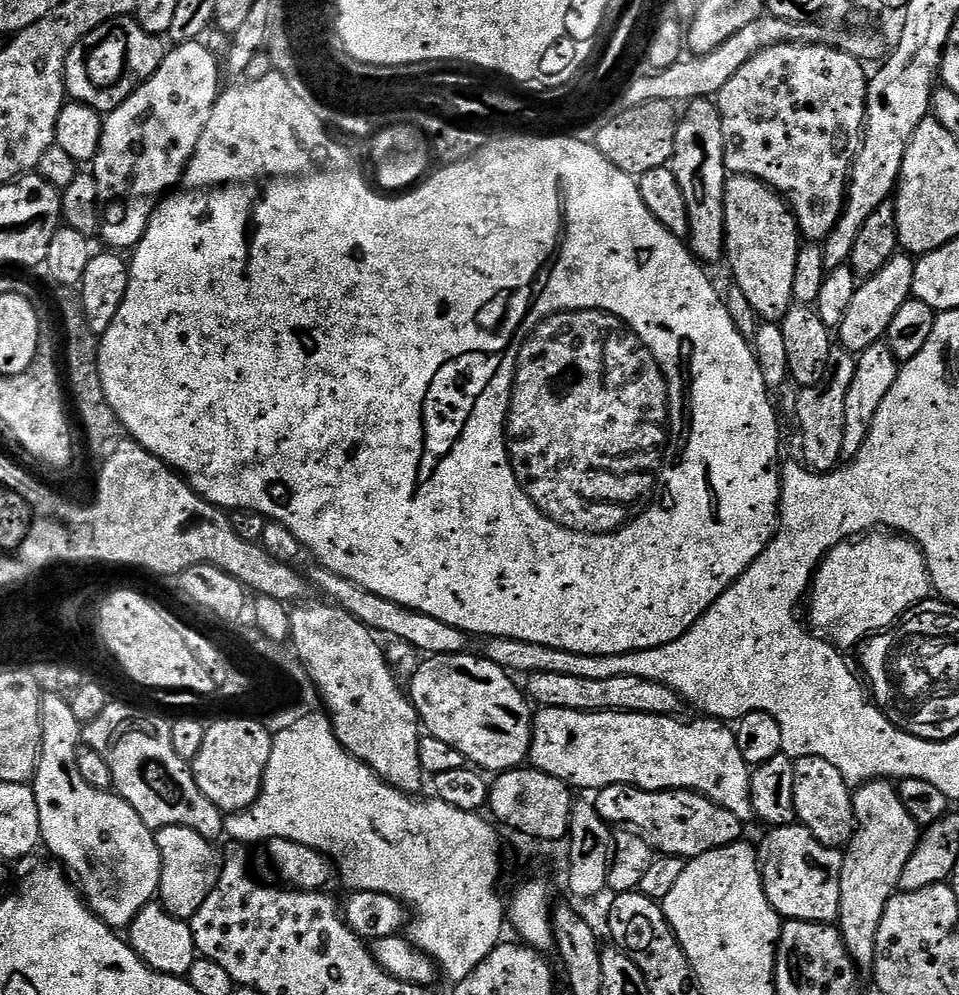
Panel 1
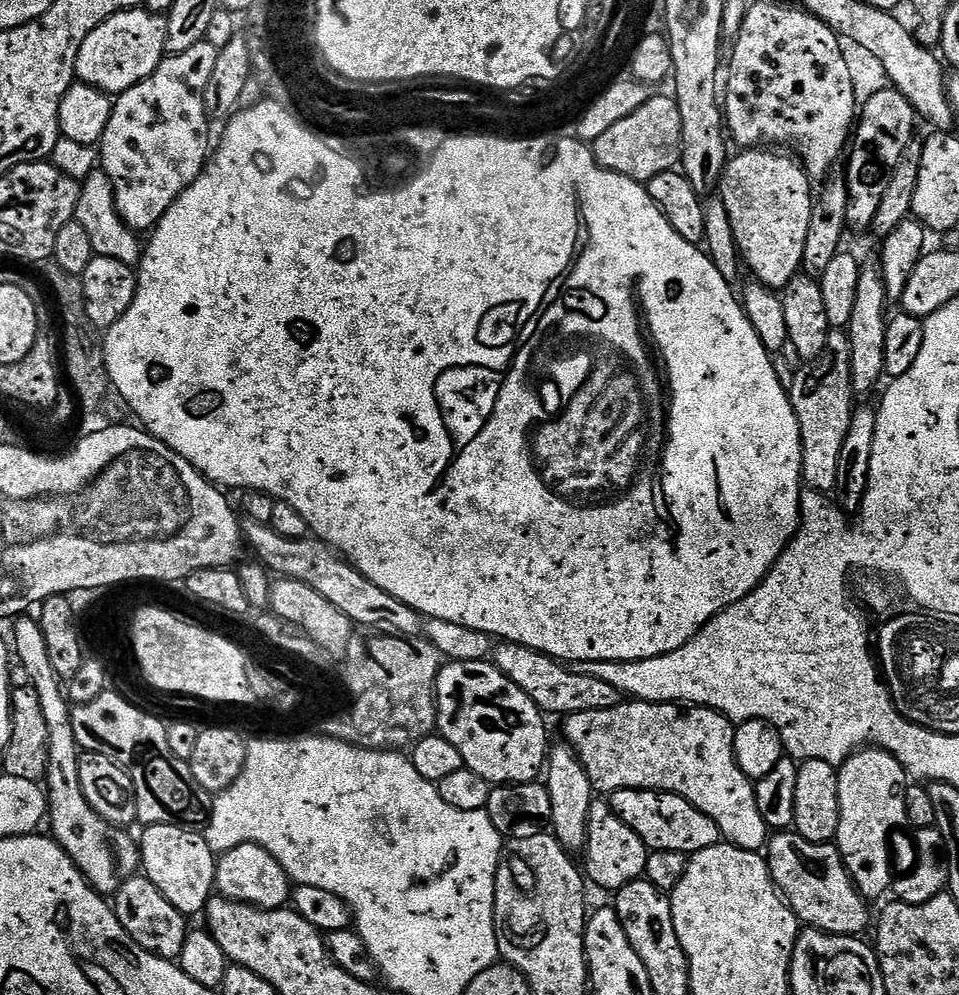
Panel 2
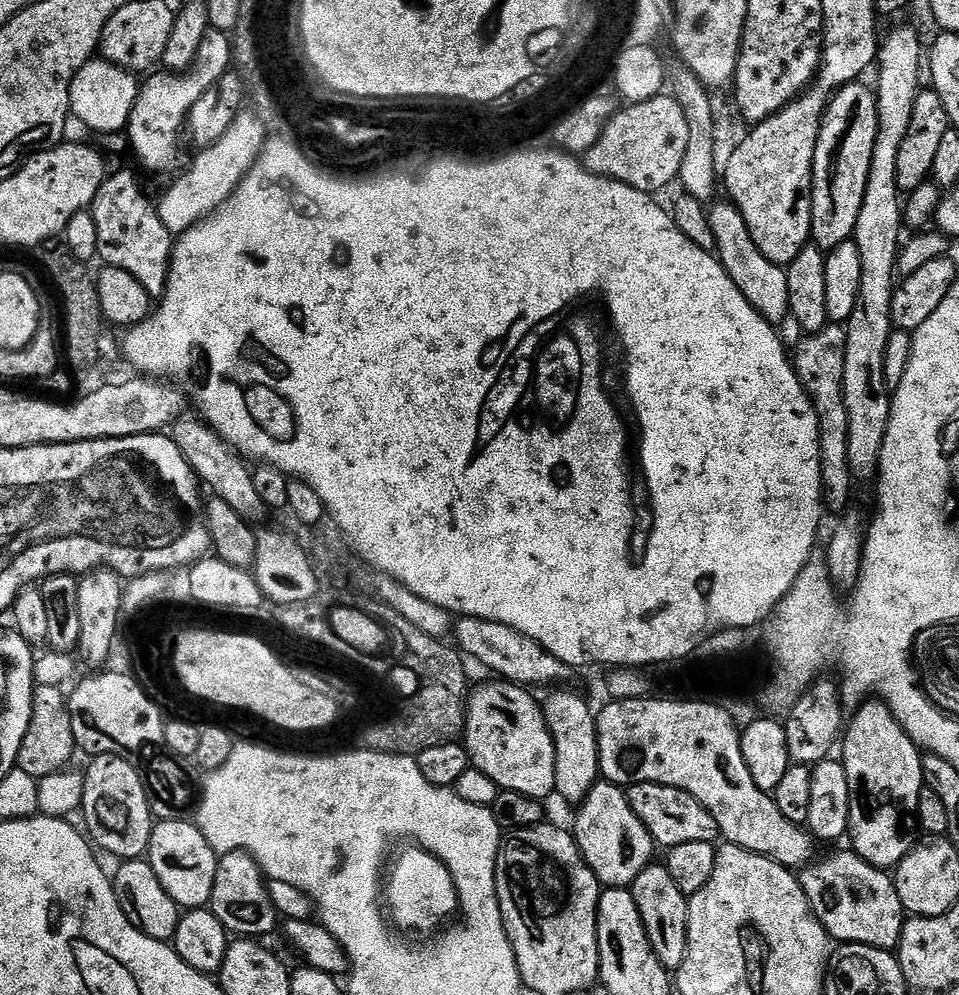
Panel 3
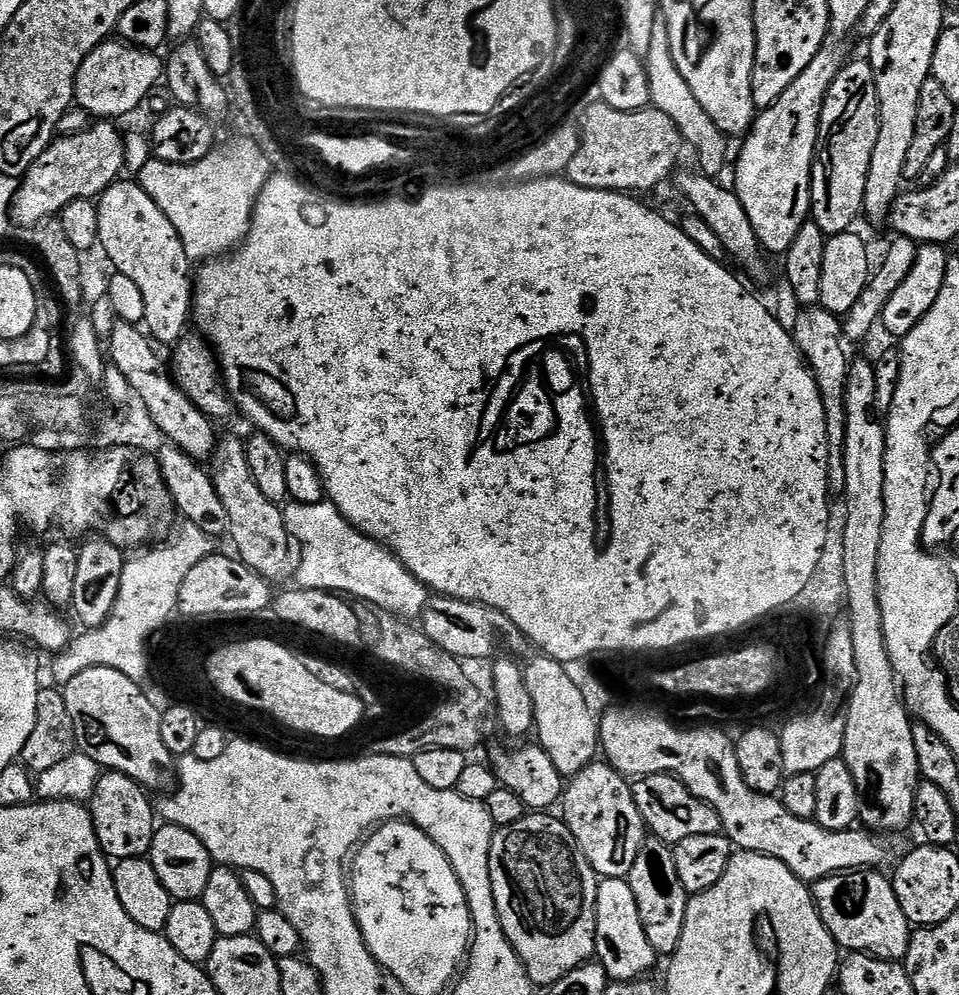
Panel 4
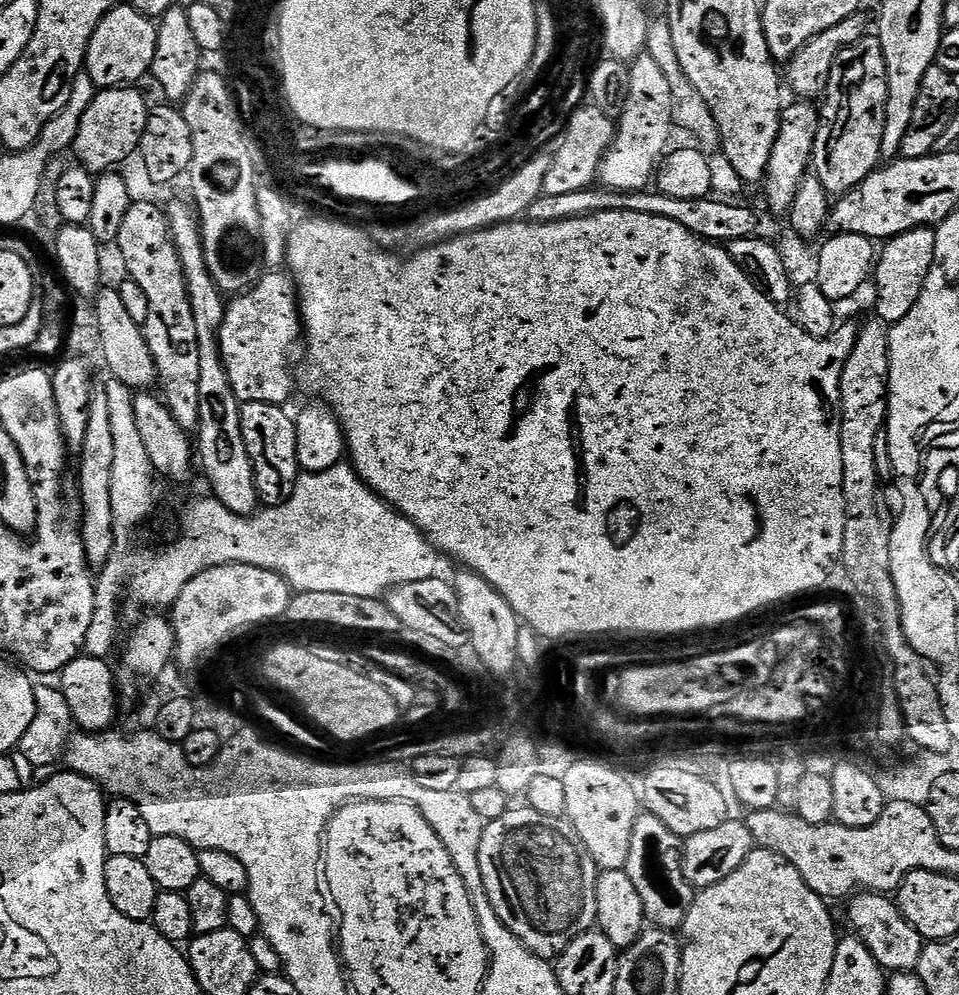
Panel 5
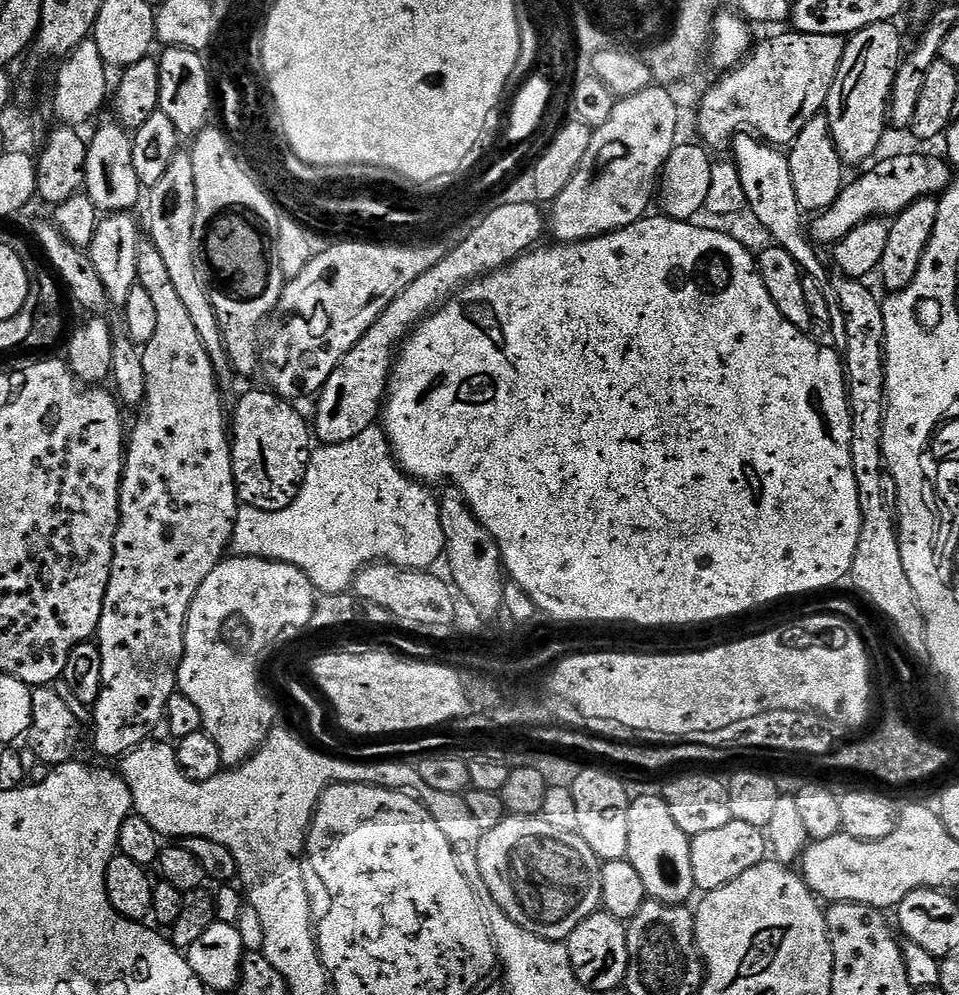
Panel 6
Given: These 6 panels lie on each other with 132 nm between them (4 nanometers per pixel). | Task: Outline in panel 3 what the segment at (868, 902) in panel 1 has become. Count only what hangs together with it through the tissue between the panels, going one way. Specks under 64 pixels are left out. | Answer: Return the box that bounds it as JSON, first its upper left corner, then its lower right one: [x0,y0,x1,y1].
[842,702,924,870]

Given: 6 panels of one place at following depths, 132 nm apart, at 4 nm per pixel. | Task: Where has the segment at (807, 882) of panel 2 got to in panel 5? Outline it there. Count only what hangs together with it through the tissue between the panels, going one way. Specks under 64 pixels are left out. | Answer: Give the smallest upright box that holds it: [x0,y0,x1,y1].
[847,890,925,974]

